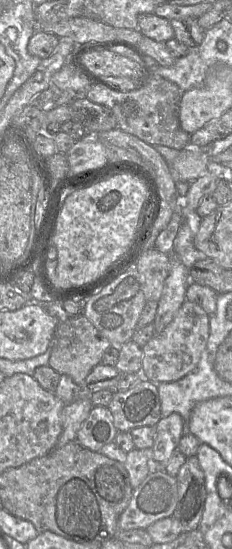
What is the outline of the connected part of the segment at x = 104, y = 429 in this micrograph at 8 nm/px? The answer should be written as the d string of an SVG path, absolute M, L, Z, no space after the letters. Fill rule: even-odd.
M93 406L79 428L76 440L84 447L99 452L104 445L114 441L117 433L108 407Z

